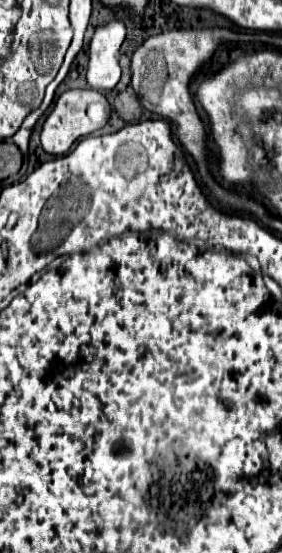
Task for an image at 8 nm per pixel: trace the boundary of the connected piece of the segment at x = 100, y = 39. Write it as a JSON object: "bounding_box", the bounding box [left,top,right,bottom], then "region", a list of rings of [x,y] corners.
{"bounding_box":[87,19,127,91],"region":[[[111,19],[95,27],[91,45],[89,45],[89,67],[87,67],[87,85],[95,91],[111,91],[121,77],[121,67],[117,53],[125,41],[127,27],[121,19]]]}

